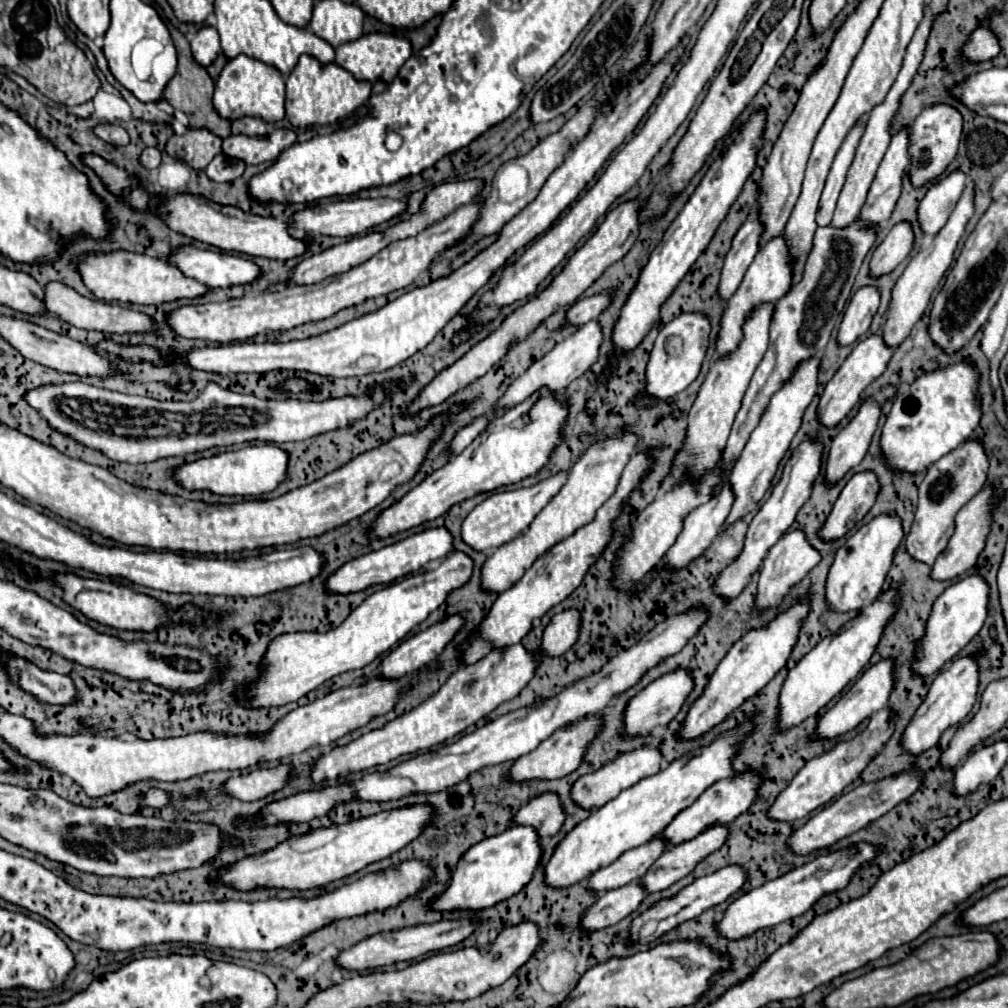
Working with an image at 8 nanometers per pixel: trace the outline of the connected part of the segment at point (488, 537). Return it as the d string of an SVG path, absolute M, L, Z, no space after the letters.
M562 470L546 480L540 480L538 484L534 484L530 488L518 488L518 490L510 490L510 492L494 492L482 504L478 504L468 514L468 518L462 522L464 542L470 544L474 550L488 552L488 550L496 550L502 544L514 540L520 532L524 532L532 524L532 520L540 514L540 510L562 490L566 480L568 480L568 472Z

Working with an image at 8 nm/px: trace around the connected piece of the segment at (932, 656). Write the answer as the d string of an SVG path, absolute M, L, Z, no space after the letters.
M970 574L950 588L942 592L942 596L936 600L932 608L932 616L928 618L926 636L922 640L920 658L914 664L914 670L920 676L934 674L938 668L942 668L946 662L952 660L984 626L988 616L988 604L990 604L990 590L986 590L986 580L982 574Z

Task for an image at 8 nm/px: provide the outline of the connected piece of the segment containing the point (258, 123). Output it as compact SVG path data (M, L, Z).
M240 116L232 120L232 134L246 134L246 136L260 136L268 132L268 124L262 118L254 116Z

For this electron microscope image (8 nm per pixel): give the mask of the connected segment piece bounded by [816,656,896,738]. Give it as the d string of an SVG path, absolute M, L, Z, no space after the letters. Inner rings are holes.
M882 658L880 662L872 664L860 678L858 682L820 718L818 722L818 728L816 728L816 734L818 736L824 736L824 738L836 738L836 736L842 736L844 732L856 728L862 720L866 720L868 716L872 716L872 712L884 708L890 700L890 694L894 690L894 668L896 668L896 662L894 658Z

